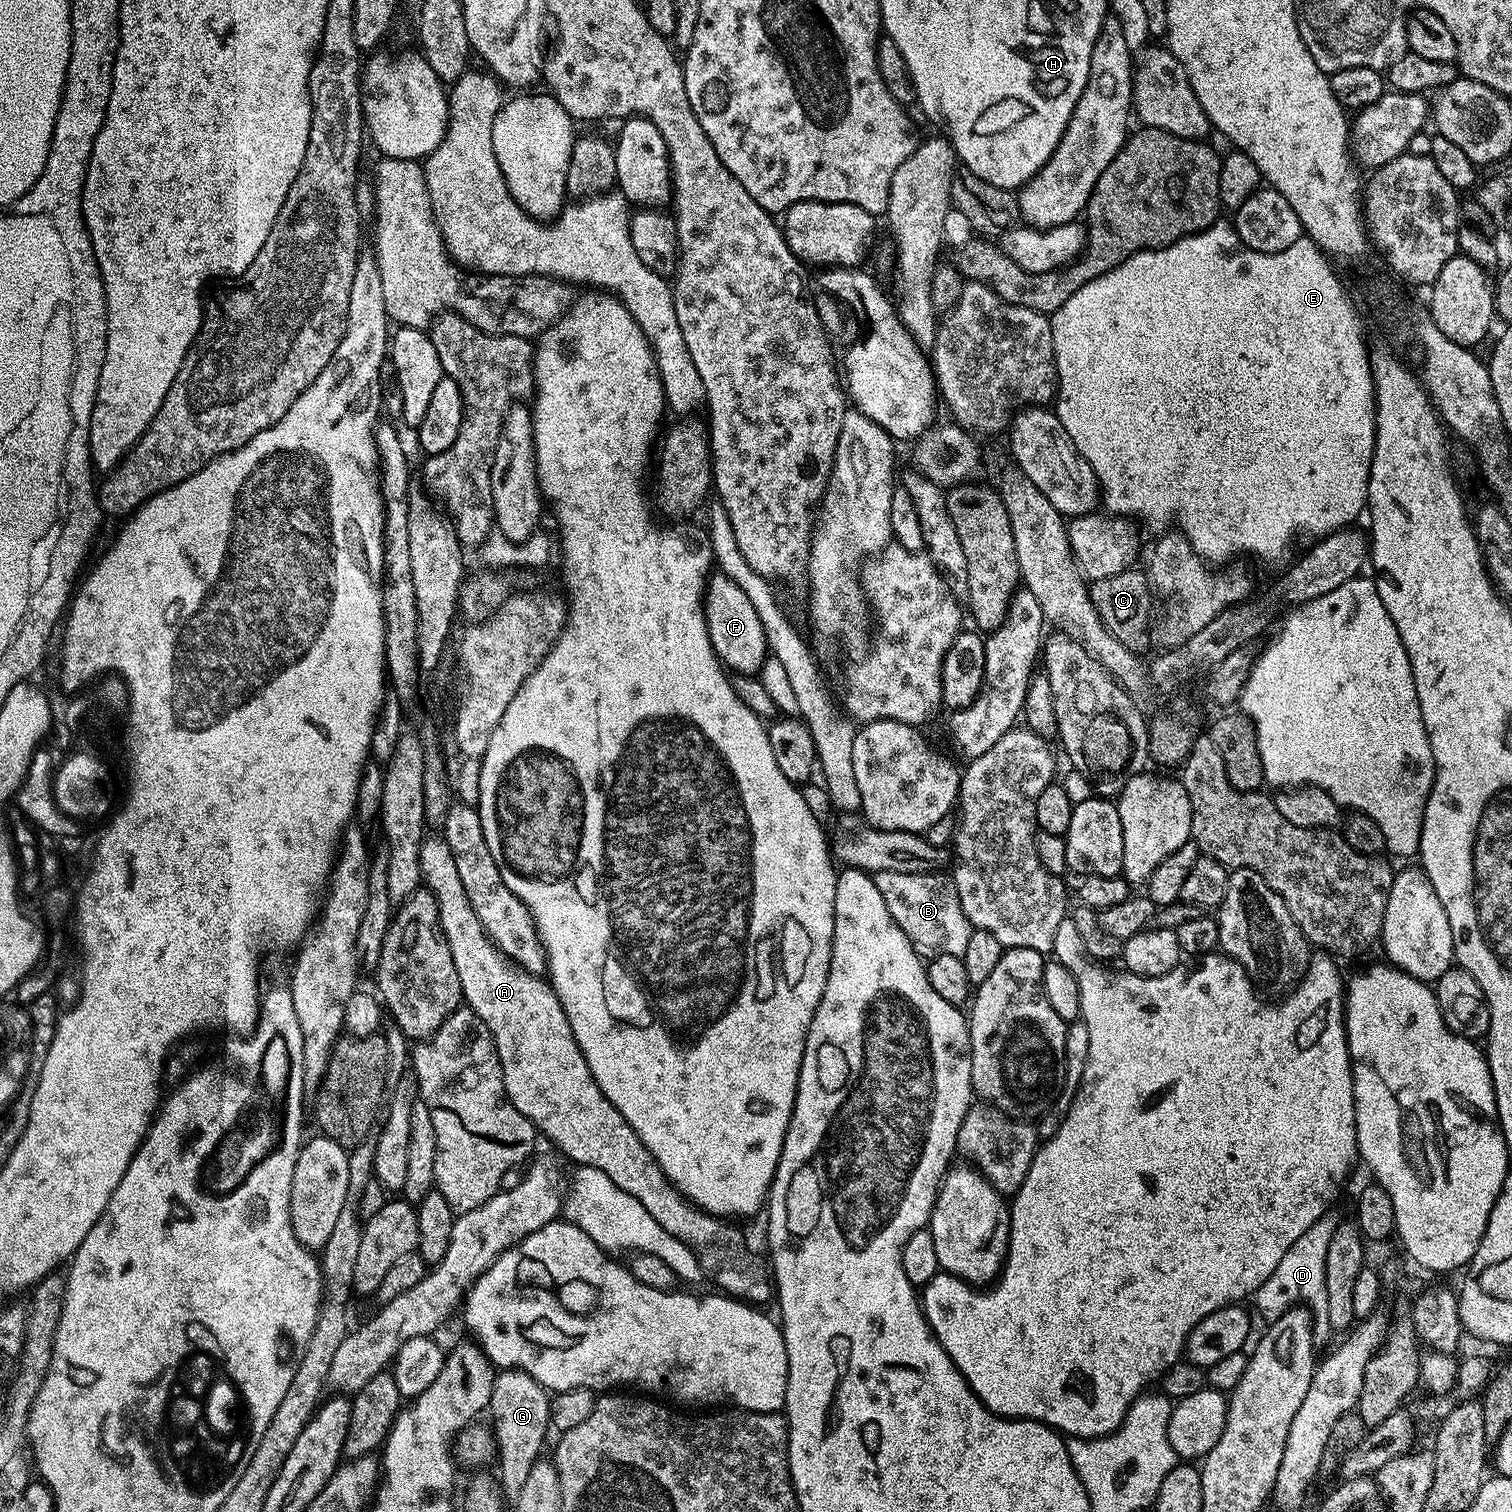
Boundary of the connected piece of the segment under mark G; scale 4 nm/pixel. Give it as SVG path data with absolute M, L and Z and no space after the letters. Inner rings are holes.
M505 1368L492 1377L488 1408L492 1412L494 1448L498 1456L500 1452L500 1486L505 1497L515 1498L530 1475L530 1466L541 1459L544 1435L550 1432L550 1396L537 1380L530 1378L530 1374L521 1368Z

